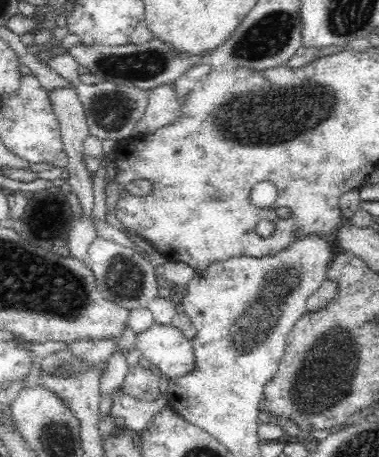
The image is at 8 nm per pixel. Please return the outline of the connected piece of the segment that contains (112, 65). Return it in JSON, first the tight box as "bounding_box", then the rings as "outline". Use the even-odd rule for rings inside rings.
{"bounding_box":[69,38,208,91],"outline":[[[152,38],[146,43],[118,46],[84,46],[82,44],[70,47],[69,54],[76,60],[78,65],[86,67],[89,73],[95,75],[100,81],[113,81],[117,85],[132,85],[146,91],[160,87],[160,85],[174,84],[175,81],[192,66],[202,62],[208,53],[186,57],[177,53],[167,43]]]}

